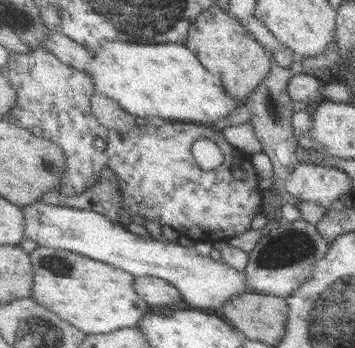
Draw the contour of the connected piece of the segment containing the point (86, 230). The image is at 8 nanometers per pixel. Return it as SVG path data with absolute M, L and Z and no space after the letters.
M39 201L21 206L25 216L27 240L41 247L63 249L102 261L131 275L155 276L169 281L181 290L184 299L195 308L212 311L223 307L234 295L249 292L247 276L228 263L199 255L194 248L183 247L176 241L156 241L131 233L122 223L111 221L98 211L75 209L74 207L49 205Z

